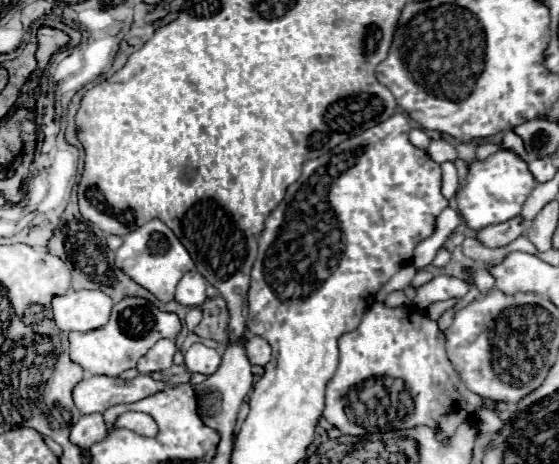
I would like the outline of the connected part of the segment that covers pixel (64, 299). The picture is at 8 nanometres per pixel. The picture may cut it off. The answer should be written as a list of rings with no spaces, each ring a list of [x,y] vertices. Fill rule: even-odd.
[[[70,290],[52,298],[54,320],[62,332],[88,332],[104,326],[112,304],[102,290]]]

